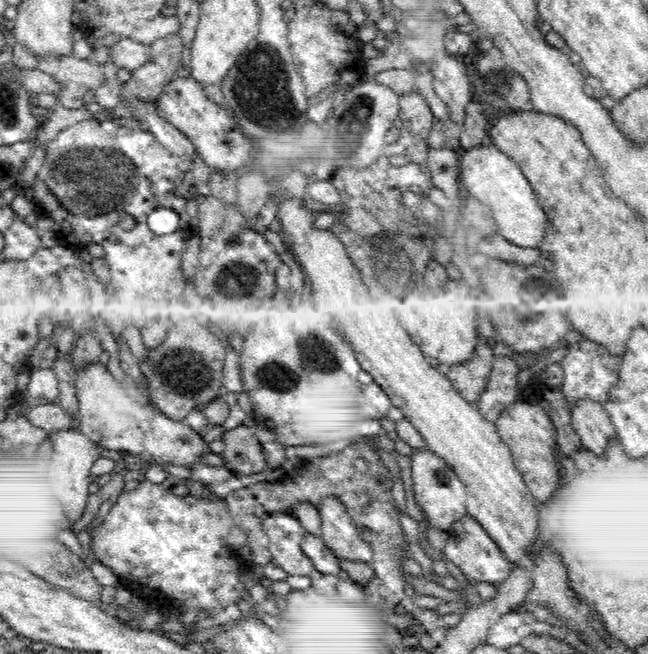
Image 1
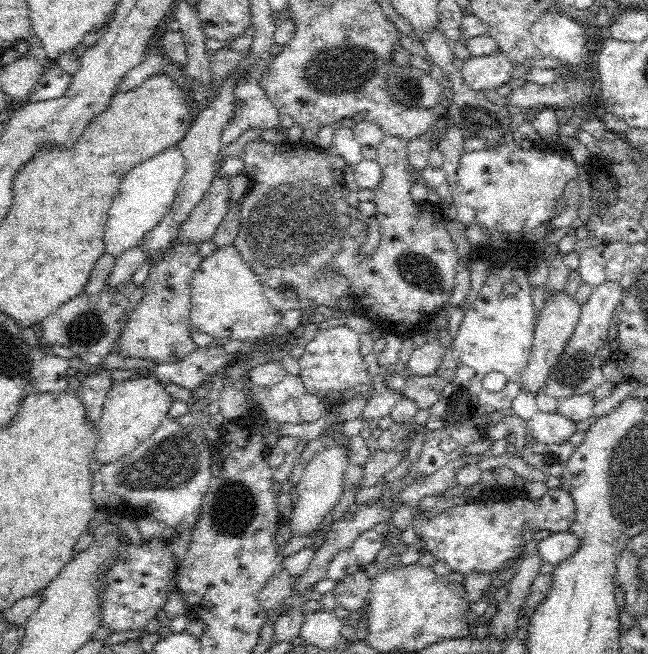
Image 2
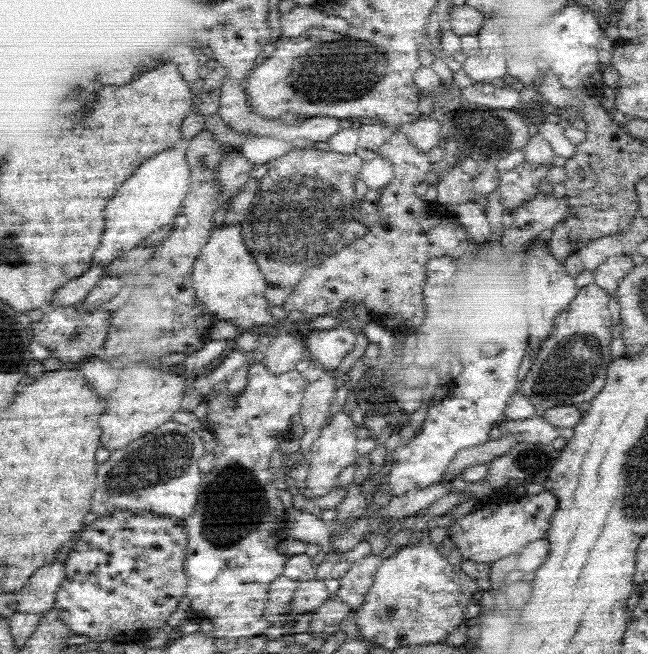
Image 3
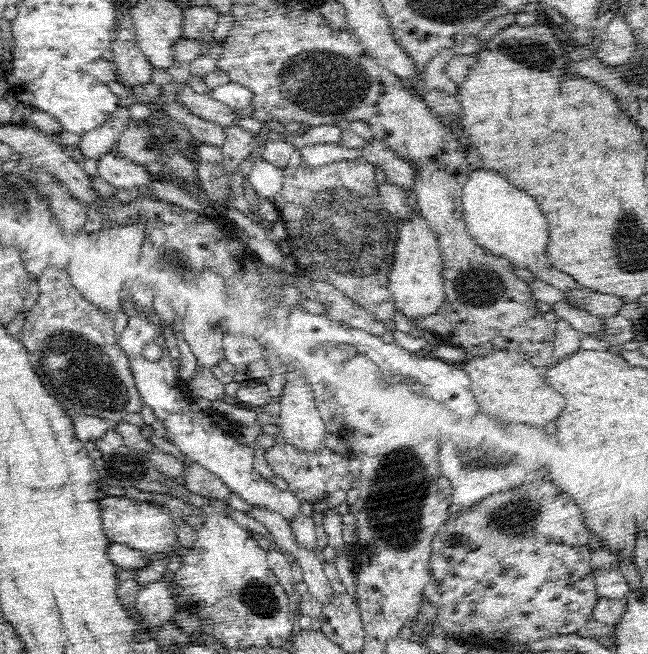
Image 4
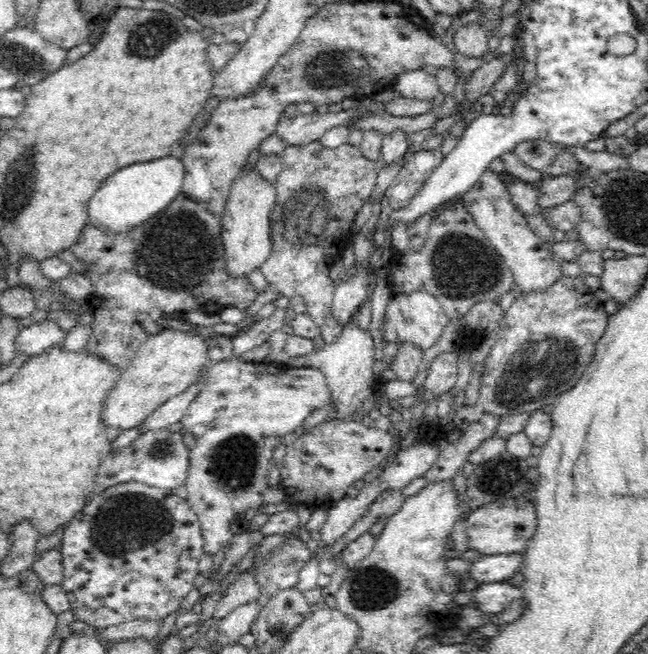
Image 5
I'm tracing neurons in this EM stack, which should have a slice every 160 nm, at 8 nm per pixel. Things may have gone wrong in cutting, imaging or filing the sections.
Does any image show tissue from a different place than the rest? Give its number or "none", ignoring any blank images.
none

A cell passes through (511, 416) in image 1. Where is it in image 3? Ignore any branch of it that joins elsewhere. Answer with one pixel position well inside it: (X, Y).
(146, 398)

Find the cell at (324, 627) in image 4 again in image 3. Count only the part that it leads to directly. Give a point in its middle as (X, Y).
(281, 611)

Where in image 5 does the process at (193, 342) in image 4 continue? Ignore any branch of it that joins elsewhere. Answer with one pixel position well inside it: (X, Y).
(419, 318)

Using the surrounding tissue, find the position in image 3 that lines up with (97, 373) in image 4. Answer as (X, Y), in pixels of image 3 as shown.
(545, 369)

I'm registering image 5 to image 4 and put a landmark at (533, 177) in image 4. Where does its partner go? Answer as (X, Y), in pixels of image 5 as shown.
(119, 155)

